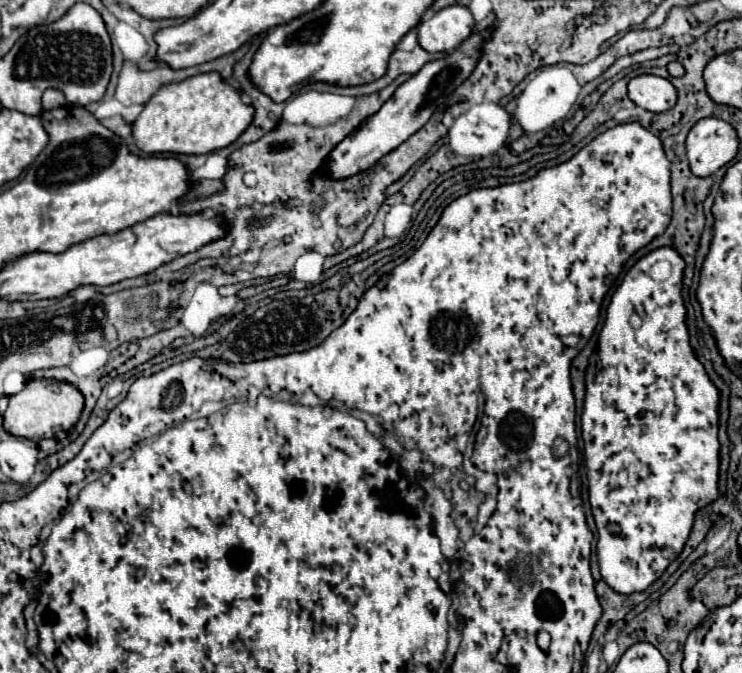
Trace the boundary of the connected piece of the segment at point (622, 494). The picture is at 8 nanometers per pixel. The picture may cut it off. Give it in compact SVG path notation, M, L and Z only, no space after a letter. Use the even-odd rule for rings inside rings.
M665 246L643 256L627 272L611 298L607 320L599 334L599 348L591 356L585 376L587 394L581 414L581 434L585 442L589 500L599 530L597 560L603 580L621 594L643 592L653 584L683 550L695 512L717 498L719 390L689 346L685 304L681 298L683 268L683 258ZM659 260L671 264L671 276L663 282L655 282L649 276L649 268ZM633 312L639 312L643 318L643 326L637 330L629 324Z

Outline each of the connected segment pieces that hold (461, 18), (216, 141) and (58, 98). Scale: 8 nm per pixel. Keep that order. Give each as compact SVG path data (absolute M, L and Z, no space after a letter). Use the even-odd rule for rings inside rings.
M447 6L419 24L419 44L427 52L451 52L465 42L475 28L467 6Z
M217 72L199 74L179 84L163 86L133 122L133 138L147 154L209 154L235 142L251 124L253 106L241 102L239 92L225 84Z
M49 88L43 94L43 110L53 110L53 108L59 108L59 106L65 106L65 104L67 104L67 100L59 90Z

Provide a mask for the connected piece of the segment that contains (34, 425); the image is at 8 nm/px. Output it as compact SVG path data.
M29 380L27 386L15 394L9 396L9 408L5 412L5 430L9 434L29 440L39 440L39 438L55 438L59 432L69 432L81 412L83 412L83 394L69 382L59 382L59 380Z

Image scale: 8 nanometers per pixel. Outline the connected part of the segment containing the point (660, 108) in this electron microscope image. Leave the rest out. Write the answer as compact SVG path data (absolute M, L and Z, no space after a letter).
M643 74L629 82L629 98L649 112L665 112L675 106L677 90L667 78Z

